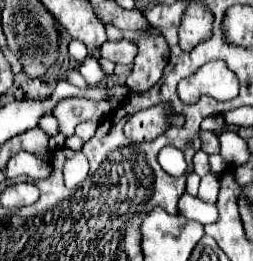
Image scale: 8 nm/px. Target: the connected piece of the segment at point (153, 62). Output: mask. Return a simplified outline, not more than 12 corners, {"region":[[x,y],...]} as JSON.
{"region":[[105,25],[109,41],[137,45],[129,87],[147,89],[167,63],[167,41]]}

